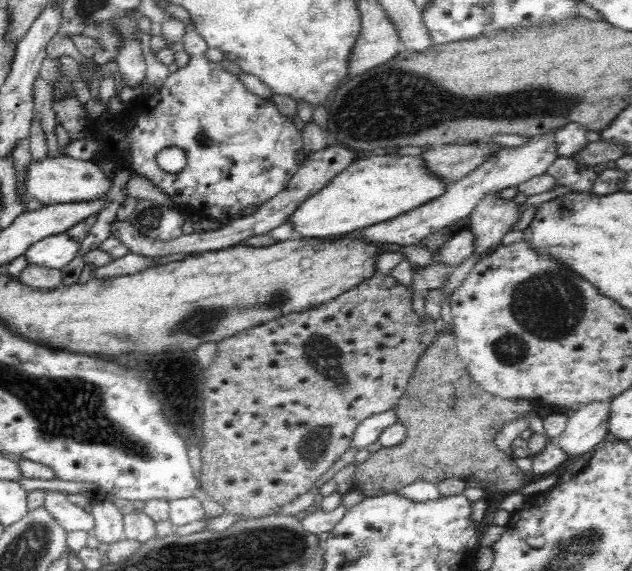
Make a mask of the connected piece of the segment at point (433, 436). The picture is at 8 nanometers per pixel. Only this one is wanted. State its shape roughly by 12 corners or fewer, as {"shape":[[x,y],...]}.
{"shape":[[444,331],[395,404],[404,442],[352,478],[365,497],[416,481],[526,480],[494,445],[535,405],[483,392]]}

